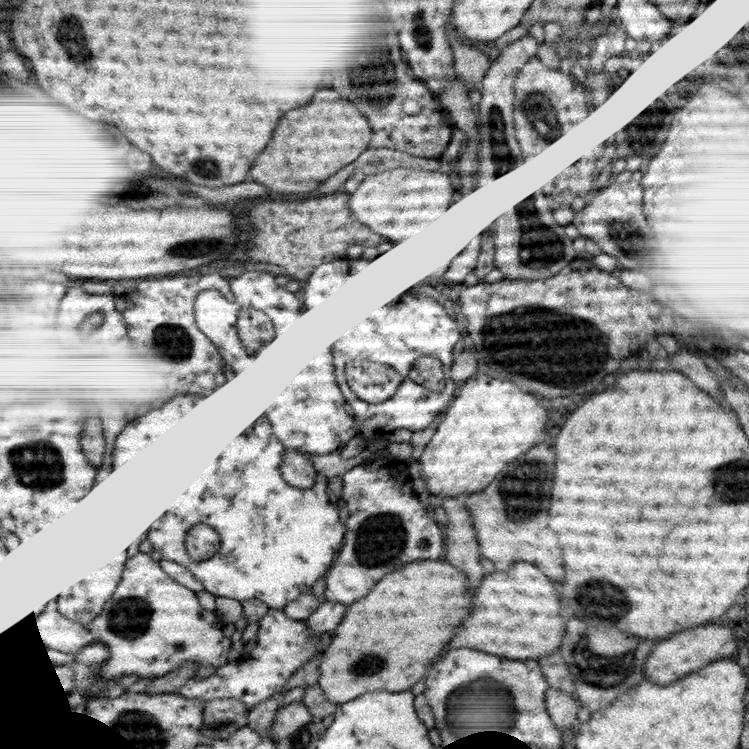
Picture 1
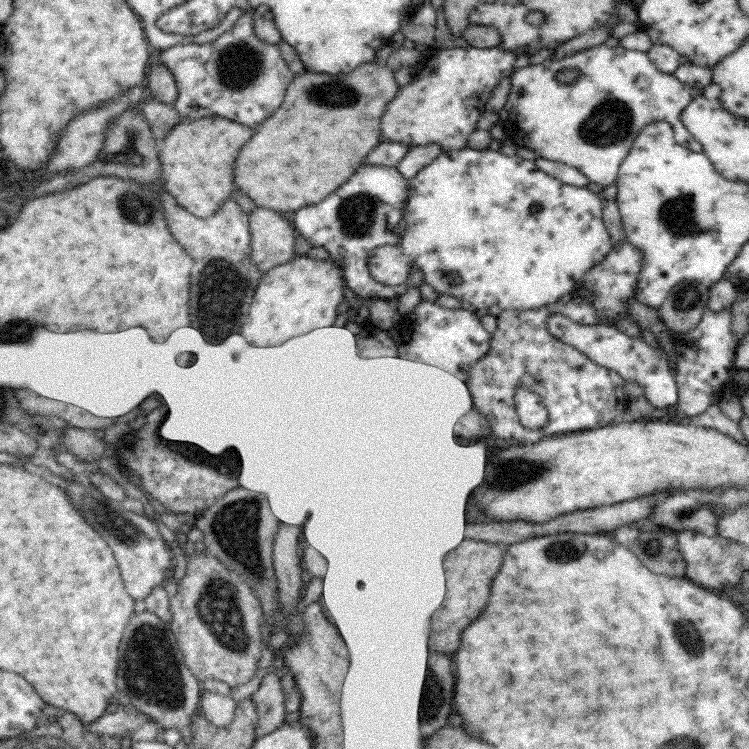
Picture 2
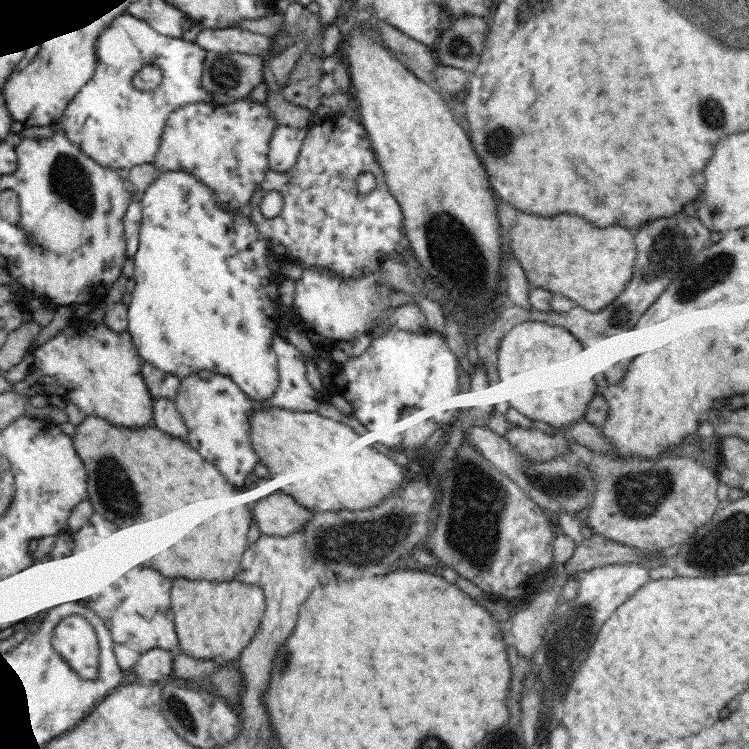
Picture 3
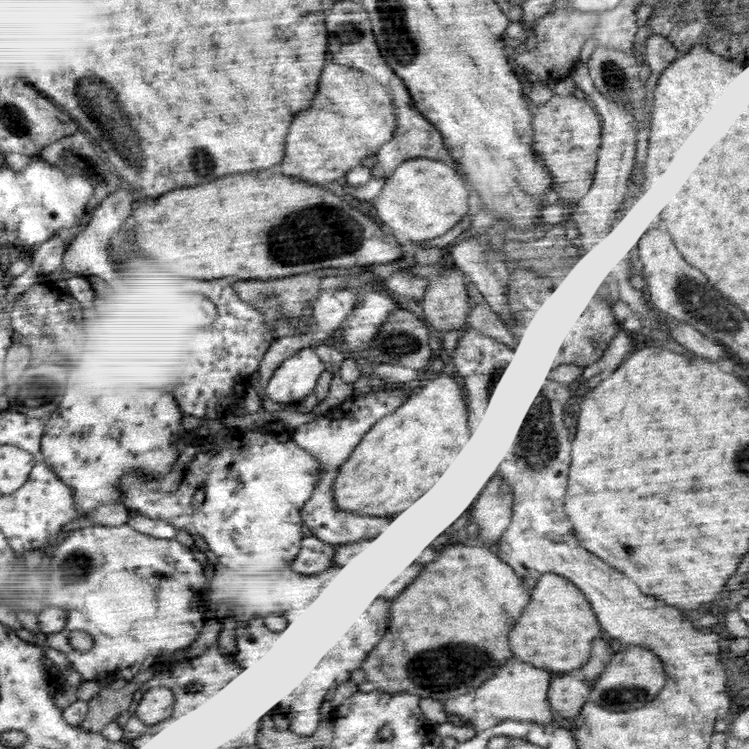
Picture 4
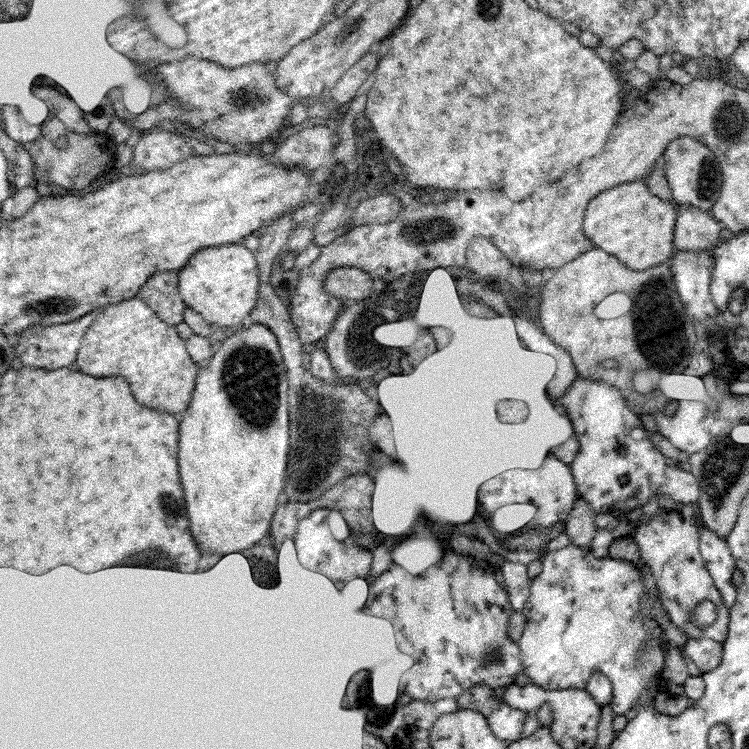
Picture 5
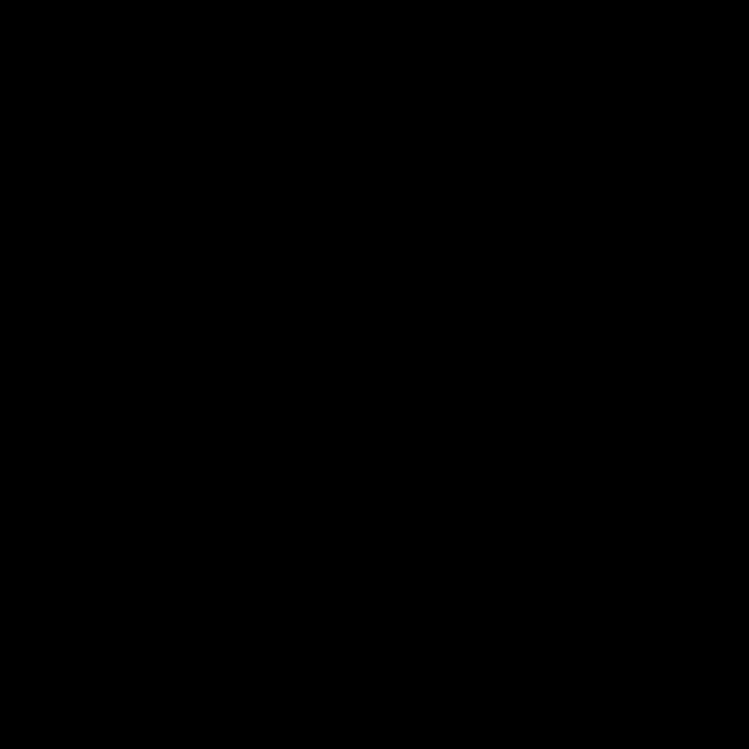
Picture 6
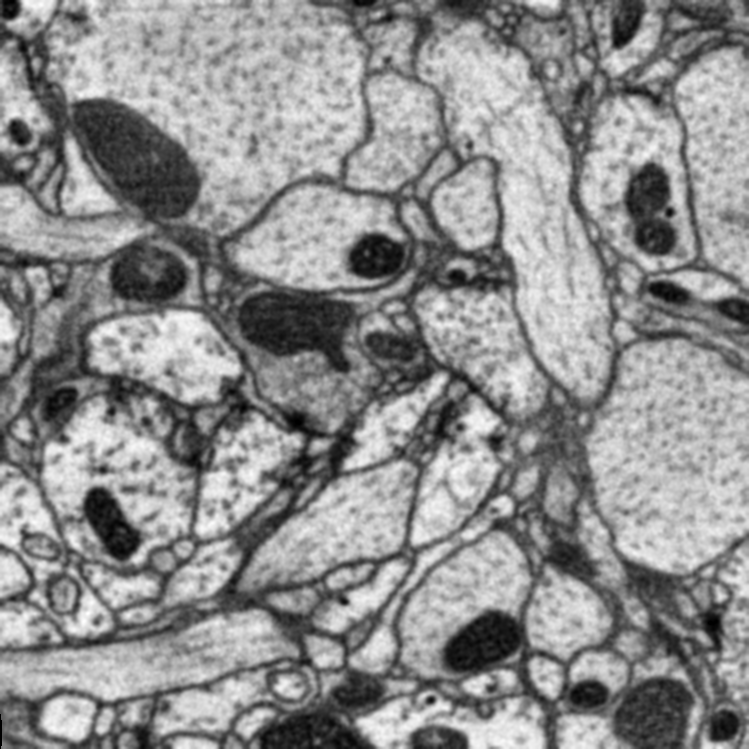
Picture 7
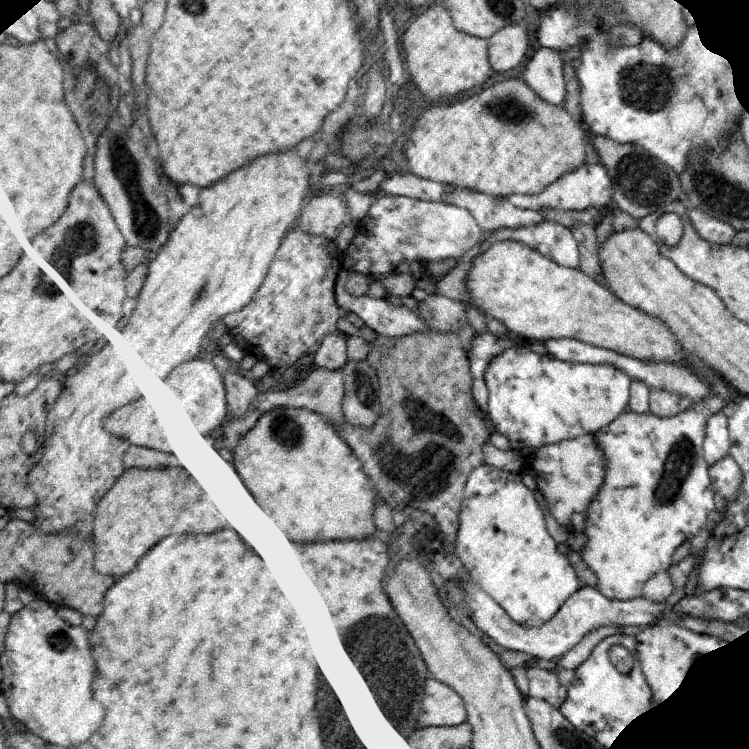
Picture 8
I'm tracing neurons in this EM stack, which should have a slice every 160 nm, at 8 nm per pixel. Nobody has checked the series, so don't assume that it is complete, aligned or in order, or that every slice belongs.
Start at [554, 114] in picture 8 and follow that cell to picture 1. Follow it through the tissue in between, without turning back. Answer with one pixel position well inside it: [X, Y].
[390, 639]

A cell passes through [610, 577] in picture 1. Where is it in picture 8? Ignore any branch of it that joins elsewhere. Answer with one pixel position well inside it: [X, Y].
[237, 68]

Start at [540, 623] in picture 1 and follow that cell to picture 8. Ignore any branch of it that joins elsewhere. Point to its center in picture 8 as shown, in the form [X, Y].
[441, 61]

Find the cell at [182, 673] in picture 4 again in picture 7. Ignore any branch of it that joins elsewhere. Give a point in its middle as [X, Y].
[210, 710]

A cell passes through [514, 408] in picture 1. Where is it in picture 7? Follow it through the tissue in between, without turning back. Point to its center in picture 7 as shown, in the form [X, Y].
[362, 516]

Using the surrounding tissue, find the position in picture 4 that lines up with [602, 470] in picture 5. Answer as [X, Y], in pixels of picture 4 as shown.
[286, 595]

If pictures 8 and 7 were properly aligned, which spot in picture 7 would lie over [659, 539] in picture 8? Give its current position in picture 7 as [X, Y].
[67, 475]

